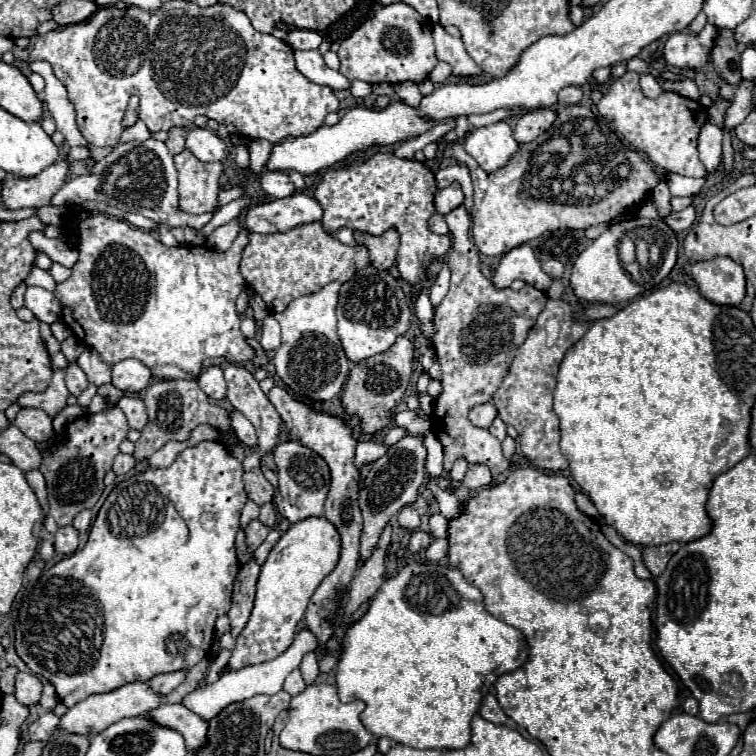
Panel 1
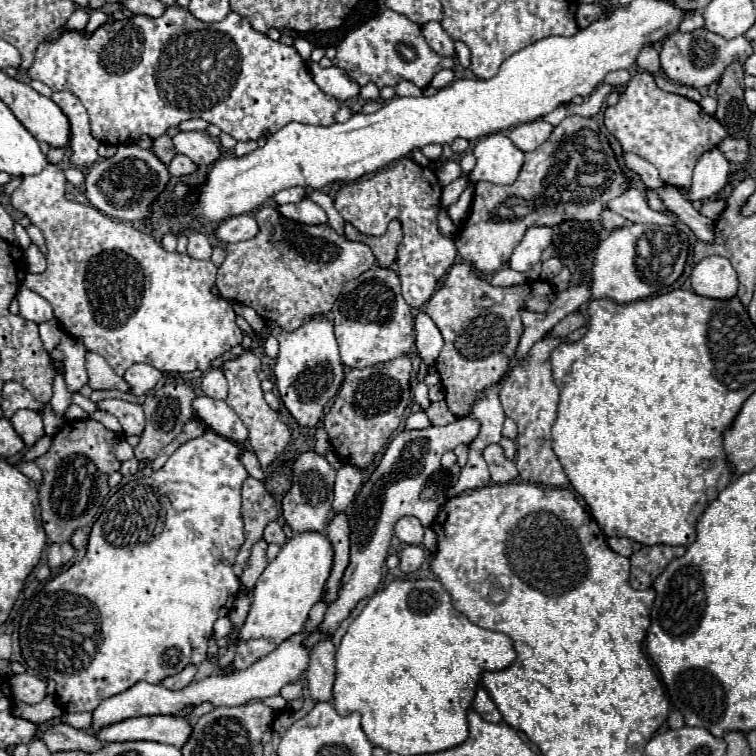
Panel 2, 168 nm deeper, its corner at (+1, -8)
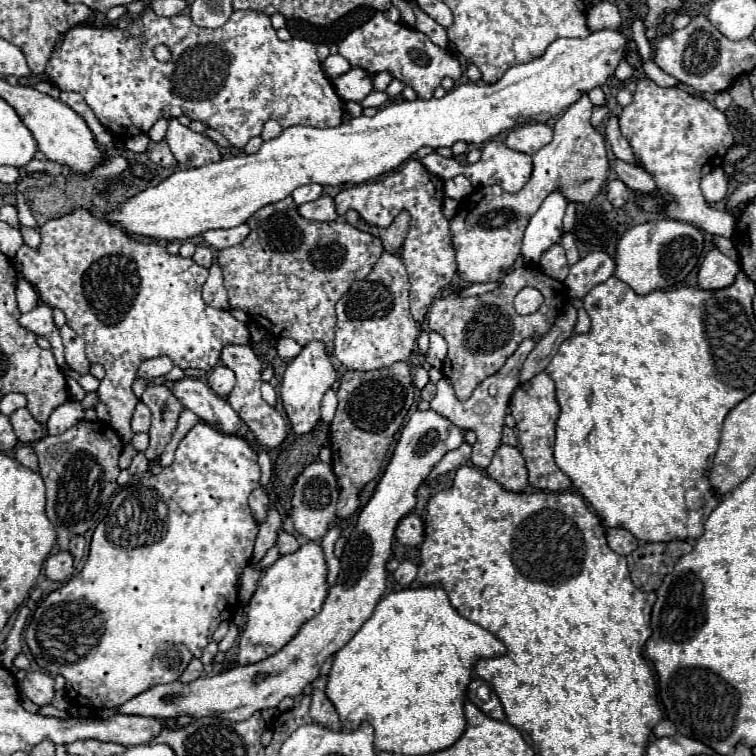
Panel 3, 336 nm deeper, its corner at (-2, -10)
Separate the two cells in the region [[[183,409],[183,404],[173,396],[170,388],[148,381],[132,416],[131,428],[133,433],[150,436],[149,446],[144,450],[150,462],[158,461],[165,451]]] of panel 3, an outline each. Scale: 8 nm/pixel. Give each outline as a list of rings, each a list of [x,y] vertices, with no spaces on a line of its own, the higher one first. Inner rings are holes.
[[[152,380],[148,381],[141,400],[149,407],[152,415],[151,427],[148,430],[150,443],[144,450],[144,454],[150,462],[158,461],[177,428],[178,418],[184,407],[173,396],[170,388],[165,385],[157,385]]]
[[[139,400],[131,419],[133,433],[148,433],[151,427],[151,420],[152,415],[149,407],[143,404],[142,400]]]

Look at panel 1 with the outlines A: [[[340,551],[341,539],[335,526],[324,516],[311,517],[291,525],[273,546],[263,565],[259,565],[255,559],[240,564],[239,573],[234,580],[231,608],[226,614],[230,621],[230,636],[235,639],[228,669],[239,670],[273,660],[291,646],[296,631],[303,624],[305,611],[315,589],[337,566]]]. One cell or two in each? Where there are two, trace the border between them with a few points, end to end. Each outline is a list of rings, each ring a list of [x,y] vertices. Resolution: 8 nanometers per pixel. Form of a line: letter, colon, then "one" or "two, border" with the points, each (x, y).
A: two, border (261, 565), (256, 579), (252, 610), (236, 639)

